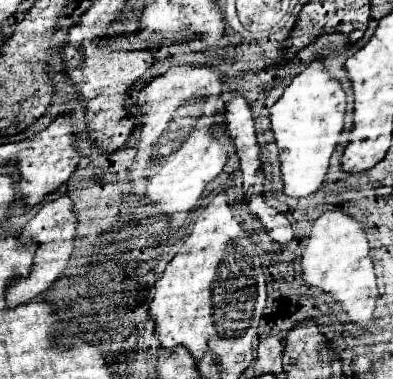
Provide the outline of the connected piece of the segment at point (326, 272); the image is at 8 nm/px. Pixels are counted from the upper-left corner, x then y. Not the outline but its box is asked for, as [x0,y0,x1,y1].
[301,210,377,326]

